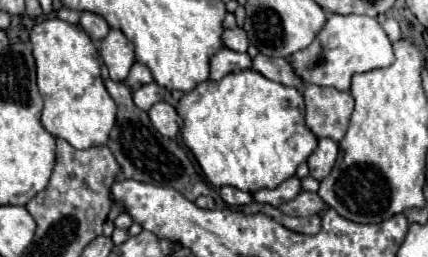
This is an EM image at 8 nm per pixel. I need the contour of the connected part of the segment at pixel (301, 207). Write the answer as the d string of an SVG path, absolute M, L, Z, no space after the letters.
M299 192L297 198L281 204L279 210L289 216L313 216L313 214L319 214L325 210L325 202L319 198L319 194Z

